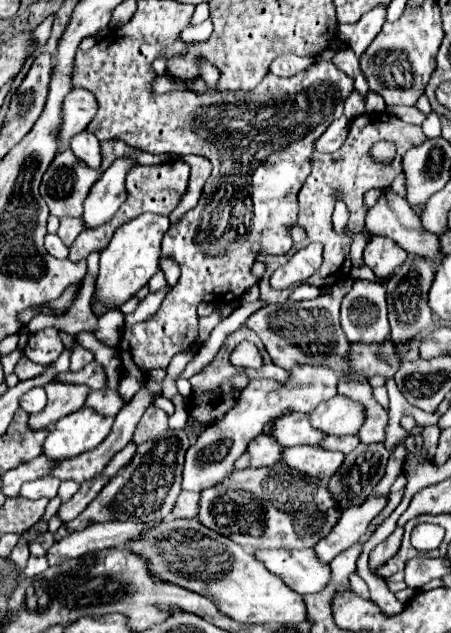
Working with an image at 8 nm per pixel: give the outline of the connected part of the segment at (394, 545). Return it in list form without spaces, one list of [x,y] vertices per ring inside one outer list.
[[[396,528],[382,544],[378,544],[372,552],[370,552],[370,570],[374,572],[378,566],[382,566],[384,562],[388,562],[400,548],[400,542],[402,542],[402,534],[404,534],[404,528]]]

